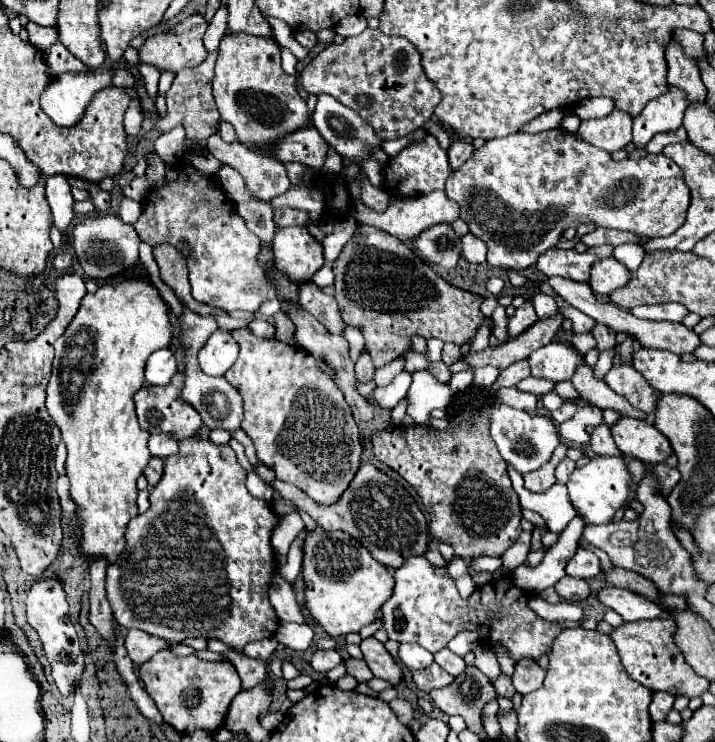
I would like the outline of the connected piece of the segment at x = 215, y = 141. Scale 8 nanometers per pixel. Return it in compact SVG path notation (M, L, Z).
M218 134L208 138L206 148L214 158L238 170L246 182L248 194L254 194L254 198L258 198L260 202L270 204L272 198L284 194L290 188L284 164L274 162L274 158L262 158L260 154L254 154L254 150L242 146L240 142L228 144Z

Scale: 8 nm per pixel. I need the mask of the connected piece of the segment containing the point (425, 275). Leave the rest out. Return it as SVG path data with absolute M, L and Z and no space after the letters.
M368 224L356 226L354 236L334 262L334 274L334 296L338 300L342 320L348 326L360 328L376 368L408 350L410 334L440 338L460 346L474 338L476 328L484 318L480 314L482 296L450 286L404 242Z

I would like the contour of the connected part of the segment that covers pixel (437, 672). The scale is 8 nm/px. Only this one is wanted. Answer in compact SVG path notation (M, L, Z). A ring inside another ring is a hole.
M436 662L424 670L412 670L412 678L416 682L416 686L422 690L422 692L428 692L432 688L442 688L442 686L448 686L454 676L450 676L442 666L438 666Z

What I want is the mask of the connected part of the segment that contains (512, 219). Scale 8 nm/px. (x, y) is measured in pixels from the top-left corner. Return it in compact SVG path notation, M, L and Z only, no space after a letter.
M554 128L538 134L518 132L488 140L482 148L474 150L468 162L450 174L446 194L462 206L460 218L468 224L470 232L486 240L488 264L524 270L536 264L536 258L544 250L556 246L566 228L582 222L596 222L602 228L626 230L648 238L670 236L686 220L690 190L682 180L682 170L664 154L646 154L638 160L626 158L614 162L608 152Z

